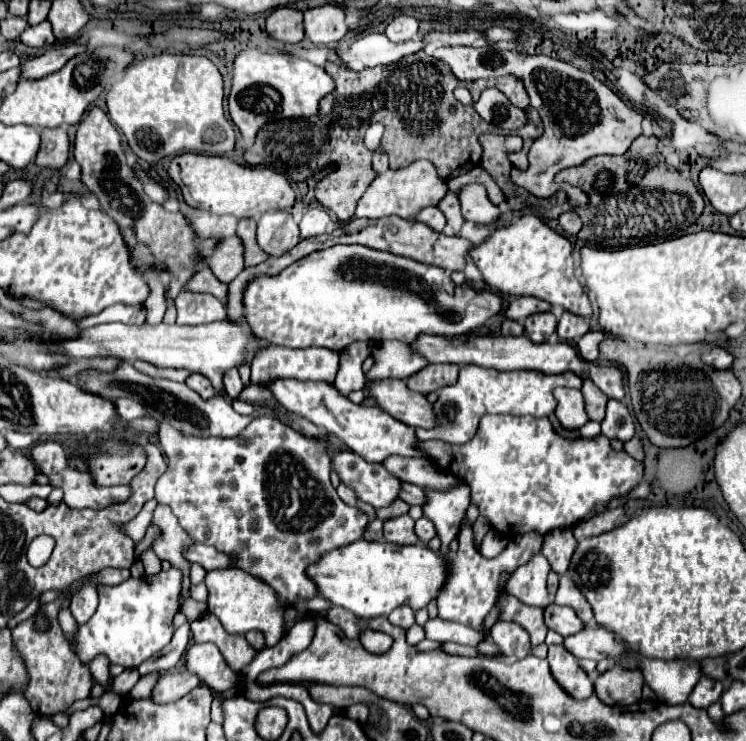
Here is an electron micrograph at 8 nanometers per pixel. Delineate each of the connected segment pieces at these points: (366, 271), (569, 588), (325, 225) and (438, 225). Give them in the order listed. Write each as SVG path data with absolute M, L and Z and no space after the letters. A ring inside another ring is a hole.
M334 245L324 251L310 253L300 261L286 267L276 277L258 277L246 287L244 307L246 323L258 339L284 347L328 347L336 353L356 341L390 341L398 339L414 343L420 335L458 337L468 335L486 325L486 321L502 311L504 299L492 291L474 291L468 285L456 285L450 273L418 263L414 259L398 257L392 253L368 249L362 245Z
M568 575L560 577L560 587L558 587L558 593L554 597L554 603L572 607L576 611L576 615L580 615L580 619L584 623L592 623L594 621L592 607L588 605L588 601L582 597L582 593L576 589L576 585L572 583L572 579Z
M322 207L308 209L304 213L304 217L300 219L300 235L302 235L302 239L314 237L314 235L322 235L328 229L330 229L330 215Z
M428 207L428 209L420 209L420 213L416 213L416 217L412 217L420 223L426 223L430 229L434 231L442 231L446 225L446 217L442 215L442 211L438 207Z

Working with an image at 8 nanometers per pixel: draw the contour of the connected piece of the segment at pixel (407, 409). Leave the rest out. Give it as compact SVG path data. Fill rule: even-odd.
M400 379L370 381L370 391L376 403L394 419L414 429L436 427L436 413L432 413L432 403L424 395L410 391L404 381Z

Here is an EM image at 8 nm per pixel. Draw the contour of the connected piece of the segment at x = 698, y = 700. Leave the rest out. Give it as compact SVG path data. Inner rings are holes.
M702 677L698 681L698 685L694 687L694 691L690 693L690 703L696 705L696 709L708 709L708 705L716 703L720 699L720 693L724 691L722 683L720 681L714 681L714 679L708 679L708 677Z

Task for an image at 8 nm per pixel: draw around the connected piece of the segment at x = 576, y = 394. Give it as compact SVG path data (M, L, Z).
M556 389L558 399L556 417L564 429L580 429L580 425L588 423L588 415L584 409L584 397L578 389Z

